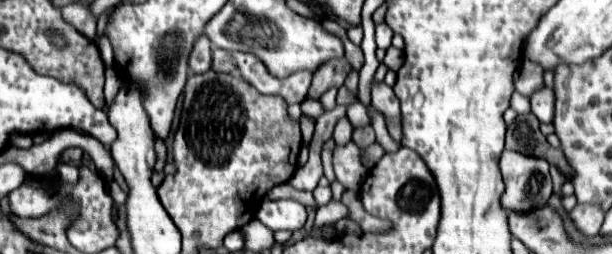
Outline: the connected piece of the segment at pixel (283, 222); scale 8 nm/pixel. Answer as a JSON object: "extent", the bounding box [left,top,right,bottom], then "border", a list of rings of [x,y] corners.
{"extent":[255,199,307,231],"border":[[[265,199],[255,215],[271,231],[297,231],[307,221],[305,205],[295,199]]]}

